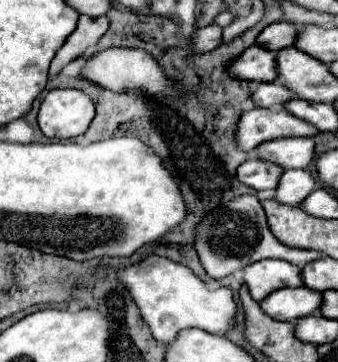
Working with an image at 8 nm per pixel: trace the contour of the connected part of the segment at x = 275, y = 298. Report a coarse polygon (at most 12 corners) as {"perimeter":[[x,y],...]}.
{"perimeter":[[283,287],[259,305],[277,321],[295,321],[319,309],[321,293]]}

